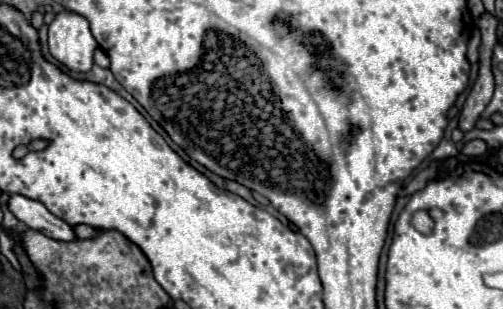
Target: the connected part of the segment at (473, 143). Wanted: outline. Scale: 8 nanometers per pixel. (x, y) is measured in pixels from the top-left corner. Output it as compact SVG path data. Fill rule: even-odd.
M471 139L469 143L465 143L463 153L465 155L483 155L487 151L487 143L483 139Z

